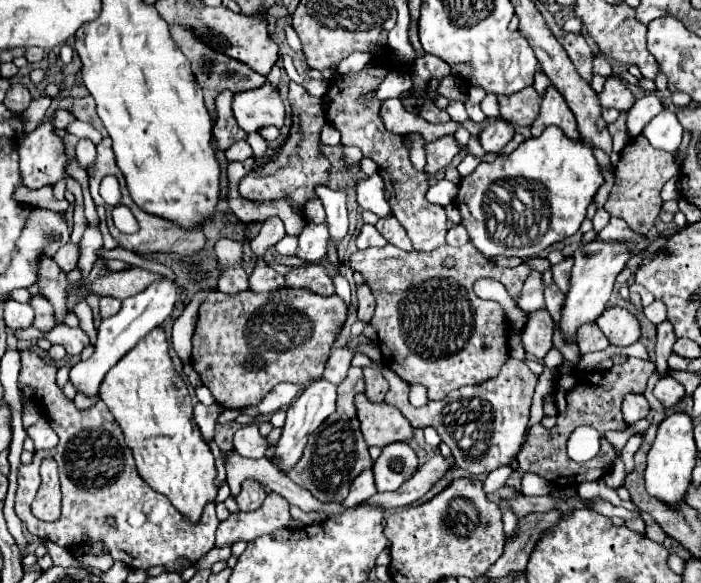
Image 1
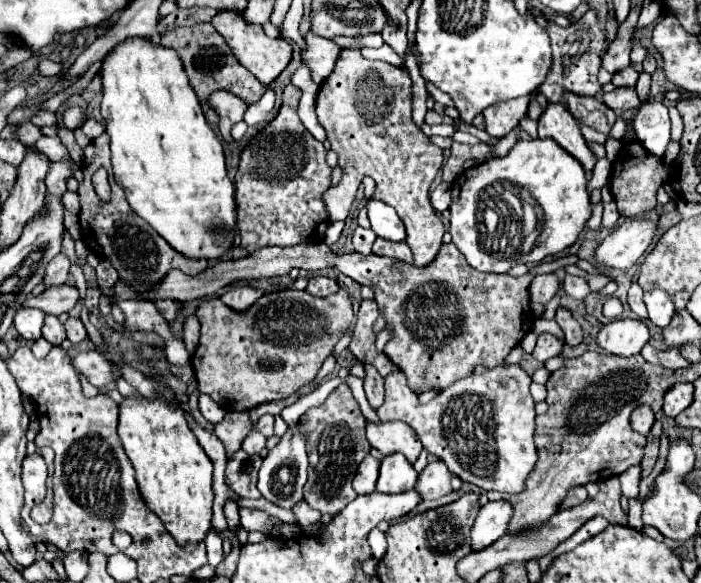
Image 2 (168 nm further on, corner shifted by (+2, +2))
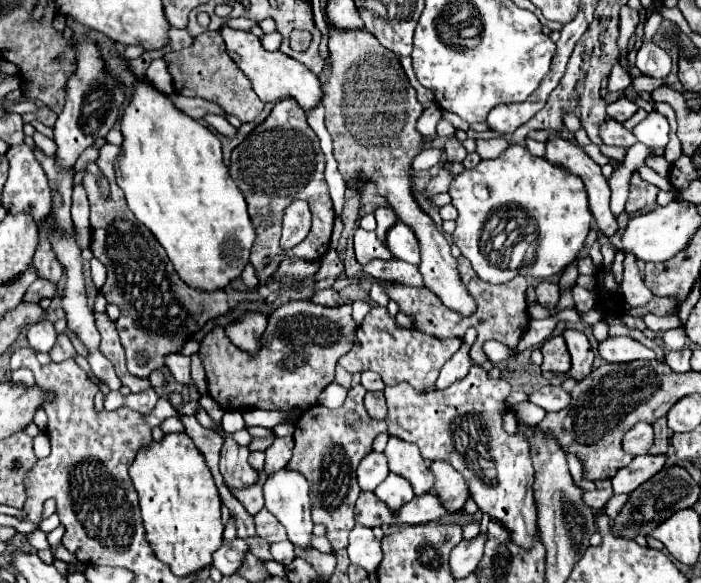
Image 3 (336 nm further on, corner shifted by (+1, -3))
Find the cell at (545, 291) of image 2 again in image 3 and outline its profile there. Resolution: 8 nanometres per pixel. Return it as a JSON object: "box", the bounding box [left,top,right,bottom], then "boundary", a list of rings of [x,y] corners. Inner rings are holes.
{"box":[536,281,560,309],"boundary":[[[540,281],[536,287],[536,303],[546,307],[546,309],[552,309],[556,307],[558,299],[560,299],[560,289],[558,285],[554,283],[548,283],[548,281]]]}

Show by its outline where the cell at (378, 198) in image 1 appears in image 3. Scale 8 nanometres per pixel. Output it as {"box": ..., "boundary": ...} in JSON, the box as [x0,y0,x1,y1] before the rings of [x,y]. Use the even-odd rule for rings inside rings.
{"box":[388,221,420,265],"boundary":[[[398,221],[390,231],[388,231],[388,249],[394,257],[418,265],[420,263],[420,247],[418,247],[418,237],[414,231],[410,231],[408,225]]]}

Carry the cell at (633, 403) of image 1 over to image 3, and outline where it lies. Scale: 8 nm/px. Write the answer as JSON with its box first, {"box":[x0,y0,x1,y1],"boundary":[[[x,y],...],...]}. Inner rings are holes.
{"box":[622,423,654,457],"boundary":[[[636,423],[634,429],[630,429],[624,439],[622,439],[622,447],[626,453],[638,457],[638,455],[646,455],[648,449],[654,443],[654,431],[650,423]]]}

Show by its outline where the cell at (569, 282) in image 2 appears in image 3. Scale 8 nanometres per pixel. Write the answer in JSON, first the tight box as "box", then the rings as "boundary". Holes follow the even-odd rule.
{"box":[572,287,596,315],"boundary":[[[574,287],[572,289],[572,293],[574,293],[574,301],[576,301],[576,311],[582,315],[582,313],[586,313],[586,311],[590,311],[592,307],[596,307],[596,303],[594,303],[594,295],[588,291],[588,289],[582,289],[582,287]]]}

